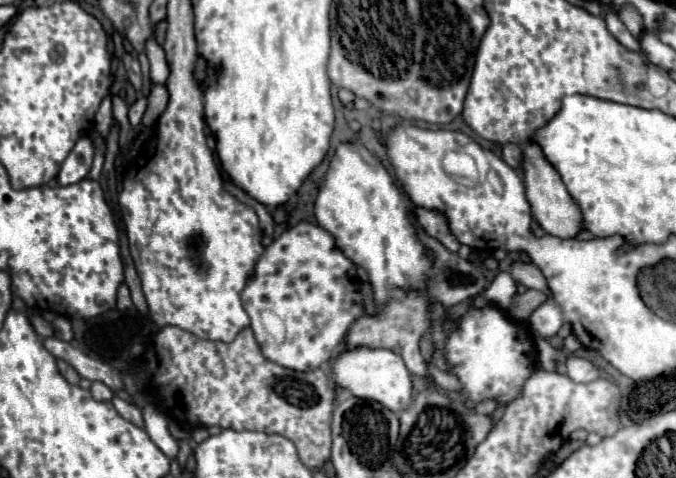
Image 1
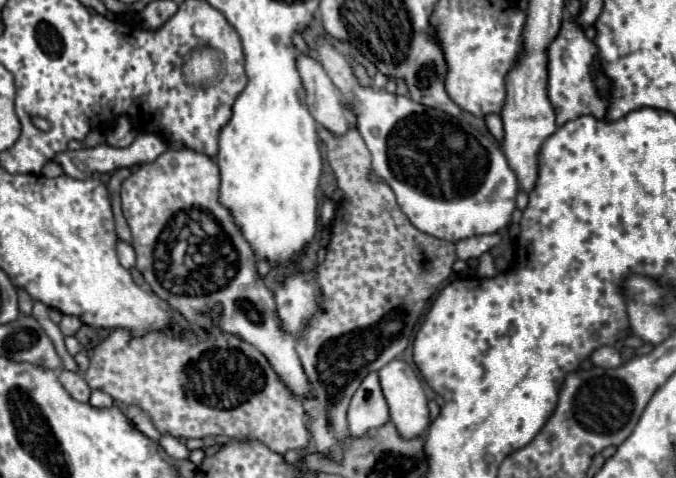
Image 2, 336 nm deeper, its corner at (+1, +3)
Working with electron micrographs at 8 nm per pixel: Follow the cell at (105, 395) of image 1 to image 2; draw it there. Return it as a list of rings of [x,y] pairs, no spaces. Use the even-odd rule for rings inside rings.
[[[95,390],[95,392],[91,394],[89,404],[95,406],[95,408],[111,408],[115,402],[113,402],[113,398],[111,398],[109,394],[105,394],[105,392],[101,392],[101,390]]]

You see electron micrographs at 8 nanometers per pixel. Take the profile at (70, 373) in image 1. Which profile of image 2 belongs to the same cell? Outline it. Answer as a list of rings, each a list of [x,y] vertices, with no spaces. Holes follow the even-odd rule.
[[[61,370],[59,380],[61,380],[61,384],[65,386],[65,390],[71,394],[71,398],[75,398],[77,402],[87,402],[87,400],[89,400],[91,388],[87,386],[87,382],[83,380],[81,374],[69,372],[69,370]]]

